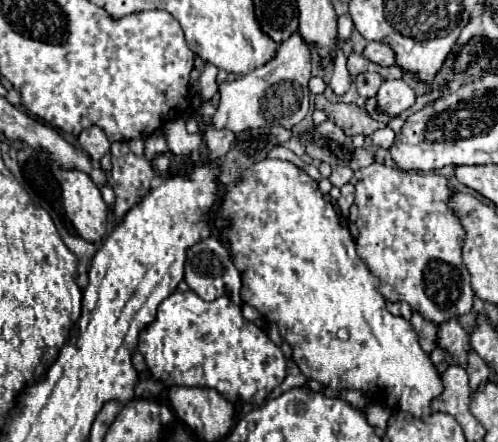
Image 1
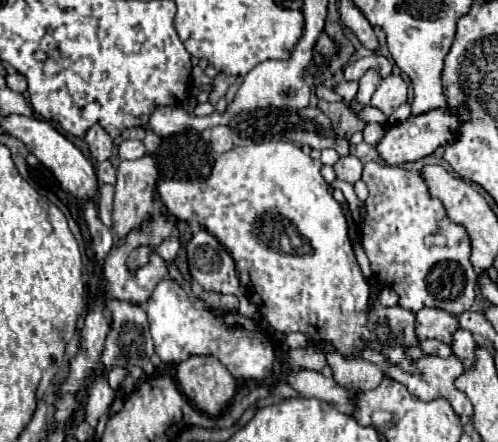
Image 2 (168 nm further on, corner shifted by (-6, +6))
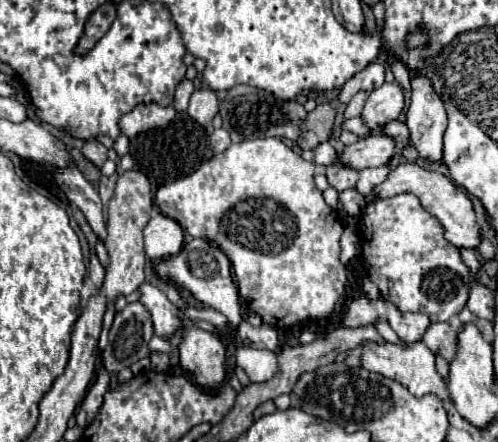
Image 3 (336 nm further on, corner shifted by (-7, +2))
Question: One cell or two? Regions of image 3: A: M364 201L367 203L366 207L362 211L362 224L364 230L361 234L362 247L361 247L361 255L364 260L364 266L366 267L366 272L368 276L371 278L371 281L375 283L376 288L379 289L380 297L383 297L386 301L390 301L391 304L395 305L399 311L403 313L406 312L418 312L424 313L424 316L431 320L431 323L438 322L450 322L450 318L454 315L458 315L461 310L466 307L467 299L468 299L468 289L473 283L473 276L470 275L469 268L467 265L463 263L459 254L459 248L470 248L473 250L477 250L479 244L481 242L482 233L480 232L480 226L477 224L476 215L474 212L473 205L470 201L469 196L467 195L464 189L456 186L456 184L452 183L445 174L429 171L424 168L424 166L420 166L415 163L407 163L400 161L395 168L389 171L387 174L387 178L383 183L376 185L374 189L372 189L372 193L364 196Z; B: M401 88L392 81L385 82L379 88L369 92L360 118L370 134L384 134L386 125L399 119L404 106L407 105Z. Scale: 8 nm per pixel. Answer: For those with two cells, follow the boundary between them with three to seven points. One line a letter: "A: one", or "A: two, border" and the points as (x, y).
A: two, border (367, 203), (400, 192), (411, 192), (442, 227), (443, 235), (458, 248)
B: one

